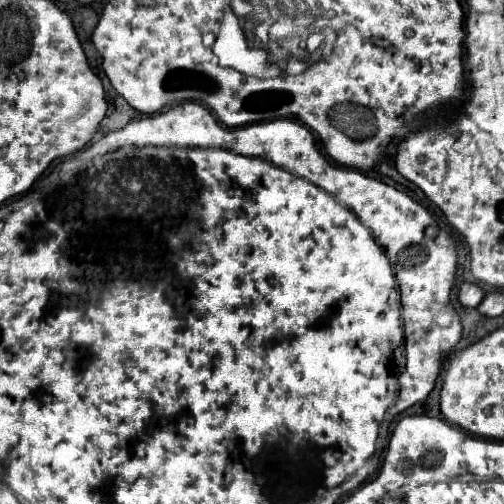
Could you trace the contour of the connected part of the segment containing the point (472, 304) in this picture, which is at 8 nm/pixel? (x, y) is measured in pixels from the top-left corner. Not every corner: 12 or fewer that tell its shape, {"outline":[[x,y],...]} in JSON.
{"outline":[[462,284],[458,300],[464,308],[476,308],[484,290],[476,284]]}

